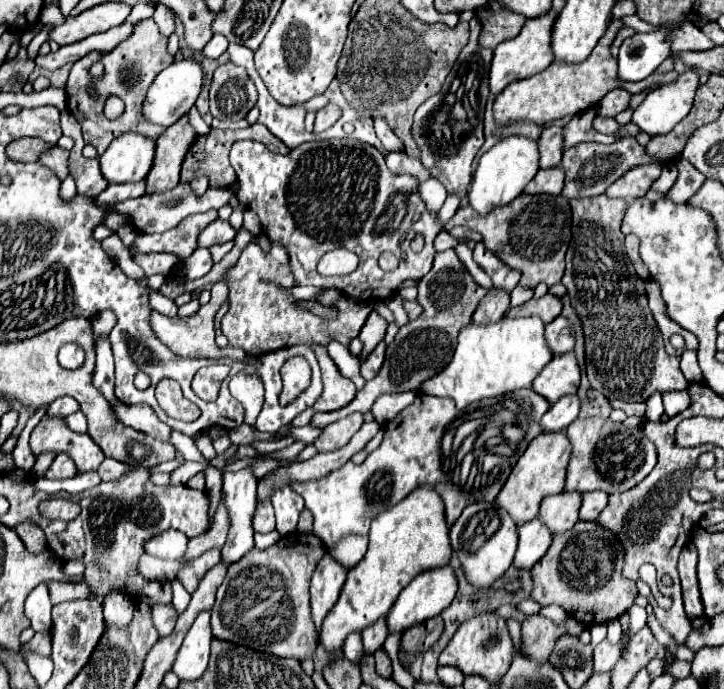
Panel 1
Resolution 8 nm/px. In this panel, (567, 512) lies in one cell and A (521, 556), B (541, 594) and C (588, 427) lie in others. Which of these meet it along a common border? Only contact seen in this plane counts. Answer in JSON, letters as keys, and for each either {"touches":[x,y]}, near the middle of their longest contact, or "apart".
{"A":{"touches":[545,525]},"B":{"touches":[568,529]},"C":{"touches":[571,491]}}

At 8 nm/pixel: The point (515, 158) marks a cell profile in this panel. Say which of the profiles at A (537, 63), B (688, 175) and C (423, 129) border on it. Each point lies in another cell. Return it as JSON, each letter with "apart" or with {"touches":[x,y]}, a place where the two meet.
{"A":"apart","B":"apart","C":{"touches":[468,188]}}

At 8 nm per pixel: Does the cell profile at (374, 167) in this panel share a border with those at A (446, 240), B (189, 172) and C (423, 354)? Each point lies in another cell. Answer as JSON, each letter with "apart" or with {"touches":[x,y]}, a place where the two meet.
{"A":{"touches":[433,241]},"B":{"touches":[254,140]},"C":{"touches":[431,267]}}

